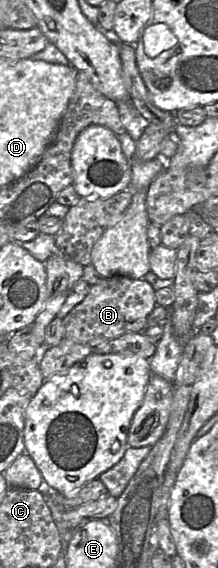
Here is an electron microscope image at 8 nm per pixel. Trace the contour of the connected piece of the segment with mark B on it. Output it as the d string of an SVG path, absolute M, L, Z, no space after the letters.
M120 275L102 278L99 283L90 286L90 291L85 299L77 304L62 320L65 328L65 338L75 343L89 346L94 350L94 348L98 348L123 334L144 332L147 325L147 317L156 305L155 290L145 280L132 279Z

